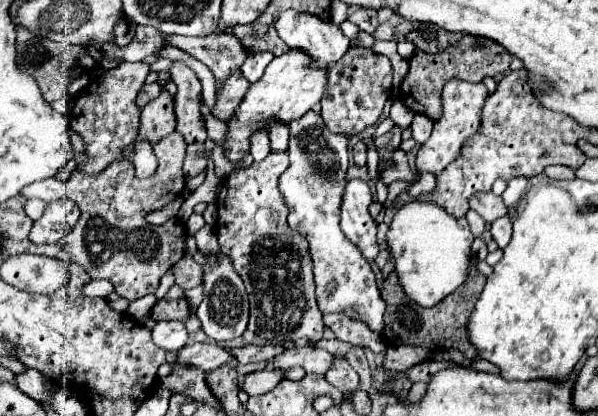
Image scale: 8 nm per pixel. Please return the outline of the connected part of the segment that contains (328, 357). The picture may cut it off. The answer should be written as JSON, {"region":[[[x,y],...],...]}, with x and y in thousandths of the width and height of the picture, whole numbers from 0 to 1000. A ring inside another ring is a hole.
{"region":[[[510,829],[510,834],[480,839],[467,858],[460,858],[460,868],[453,868],[453,882],[480,892],[493,877],[503,877],[513,897],[543,901],[547,887],[557,877],[557,868],[560,868],[560,858],[554,849],[547,849],[543,839],[527,839],[523,829]]]}

